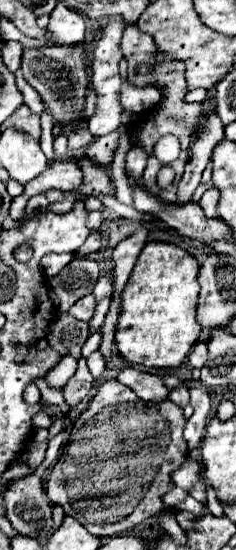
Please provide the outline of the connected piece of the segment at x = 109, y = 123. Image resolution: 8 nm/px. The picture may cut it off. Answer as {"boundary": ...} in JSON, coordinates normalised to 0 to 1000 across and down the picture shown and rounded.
{"boundary":[[[475,33],[441,47],[441,55],[424,62],[424,73],[407,76],[398,113],[390,113],[390,160],[407,164],[407,200],[398,200],[398,211],[373,216],[373,233],[381,233],[390,247],[466,244],[466,240],[483,240],[513,227],[521,198],[508,187],[517,144],[504,131],[504,115],[521,105],[508,89],[508,65],[517,65],[525,47],[534,47],[534,40],[517,40],[500,33]]]}

